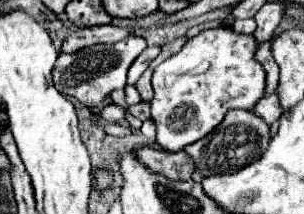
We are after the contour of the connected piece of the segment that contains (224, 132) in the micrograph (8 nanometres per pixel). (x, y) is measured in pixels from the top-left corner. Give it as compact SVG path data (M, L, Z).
M232 109L212 133L188 145L184 151L194 159L196 169L204 177L208 177L208 175L218 175L218 173L234 173L254 163L256 159L264 155L268 141L270 141L270 127L258 115L254 115L254 111Z

